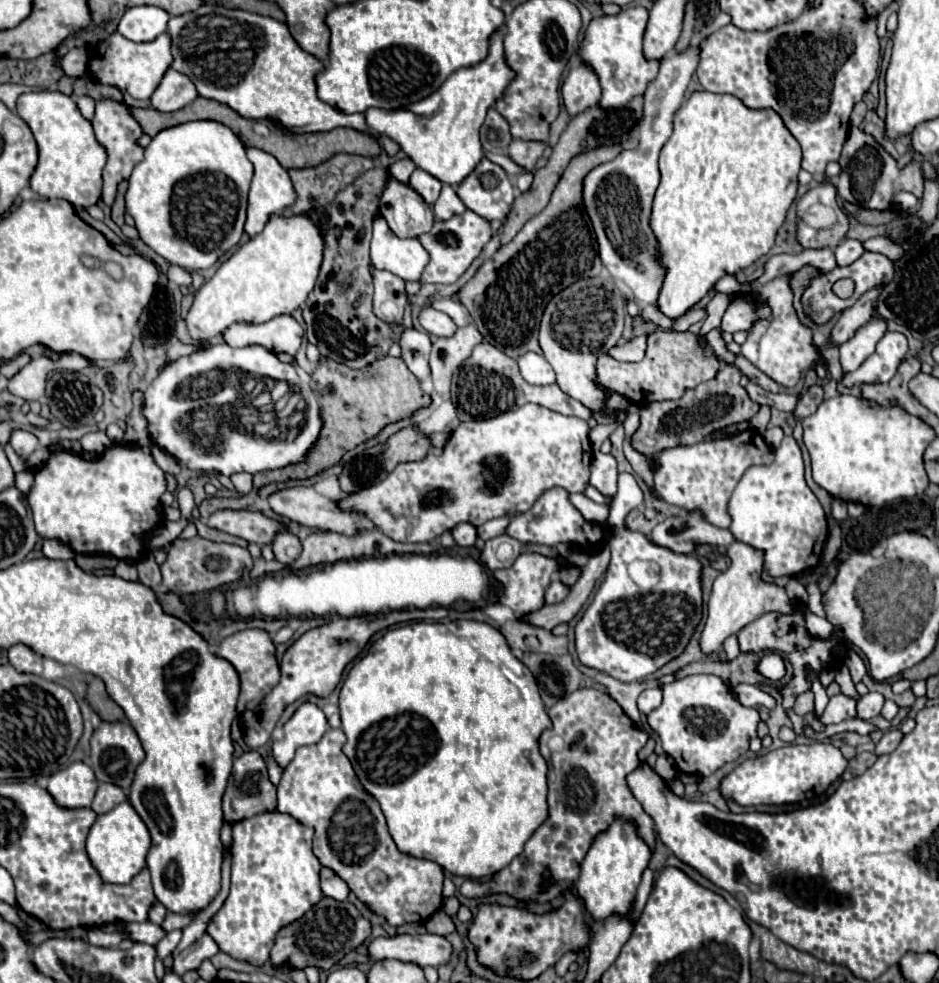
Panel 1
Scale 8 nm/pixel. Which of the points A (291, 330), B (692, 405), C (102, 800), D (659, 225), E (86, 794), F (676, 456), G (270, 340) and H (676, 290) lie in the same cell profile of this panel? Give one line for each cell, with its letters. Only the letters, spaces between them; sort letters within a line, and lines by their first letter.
A G
B
C
D H
E
F

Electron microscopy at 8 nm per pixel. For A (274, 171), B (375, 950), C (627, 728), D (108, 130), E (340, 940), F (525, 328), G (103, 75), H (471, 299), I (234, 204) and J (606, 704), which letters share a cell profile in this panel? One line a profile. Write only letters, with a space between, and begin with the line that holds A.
A
B
C J
D
E
F H
G
I

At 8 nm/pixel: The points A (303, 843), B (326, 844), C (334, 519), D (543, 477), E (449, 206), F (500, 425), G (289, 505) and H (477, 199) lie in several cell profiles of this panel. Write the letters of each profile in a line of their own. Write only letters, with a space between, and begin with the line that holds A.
A
B
C G
D F
E
H

